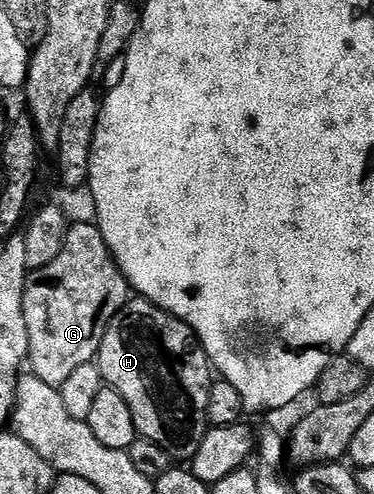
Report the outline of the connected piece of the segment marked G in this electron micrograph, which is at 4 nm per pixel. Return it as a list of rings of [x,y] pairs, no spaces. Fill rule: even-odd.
[[[67,229],[66,238],[62,241],[62,247],[56,260],[52,260],[52,264],[33,271],[22,288],[22,312],[26,325],[28,366],[34,369],[35,376],[44,385],[53,386],[53,388],[62,386],[64,380],[68,379],[76,368],[95,361],[100,341],[98,317],[105,312],[106,305],[110,302],[110,274],[106,271],[108,251],[101,234],[93,229],[90,230]]]

